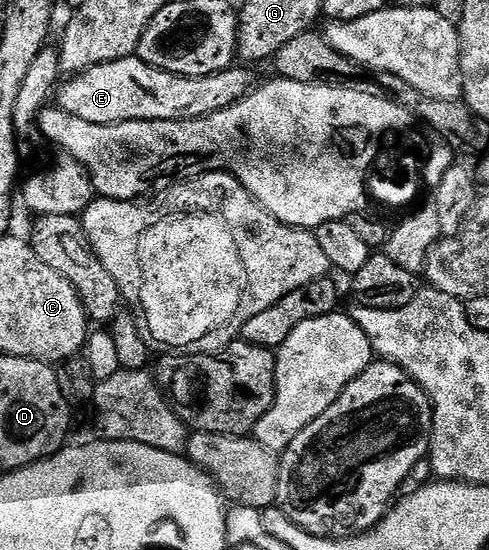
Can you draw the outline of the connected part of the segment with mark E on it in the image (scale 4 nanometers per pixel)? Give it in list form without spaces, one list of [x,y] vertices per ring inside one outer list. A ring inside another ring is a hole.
[[[135,57],[119,59],[87,67],[79,75],[71,76],[67,80],[68,84],[65,82],[59,88],[58,105],[66,113],[82,117],[82,121],[90,121],[94,125],[143,119],[203,119],[205,115],[213,115],[215,111],[226,109],[248,96],[248,92],[254,86],[254,80],[247,70],[251,71],[247,66],[233,65],[222,73],[191,79],[166,73],[162,69],[154,69],[146,65],[146,61]]]

